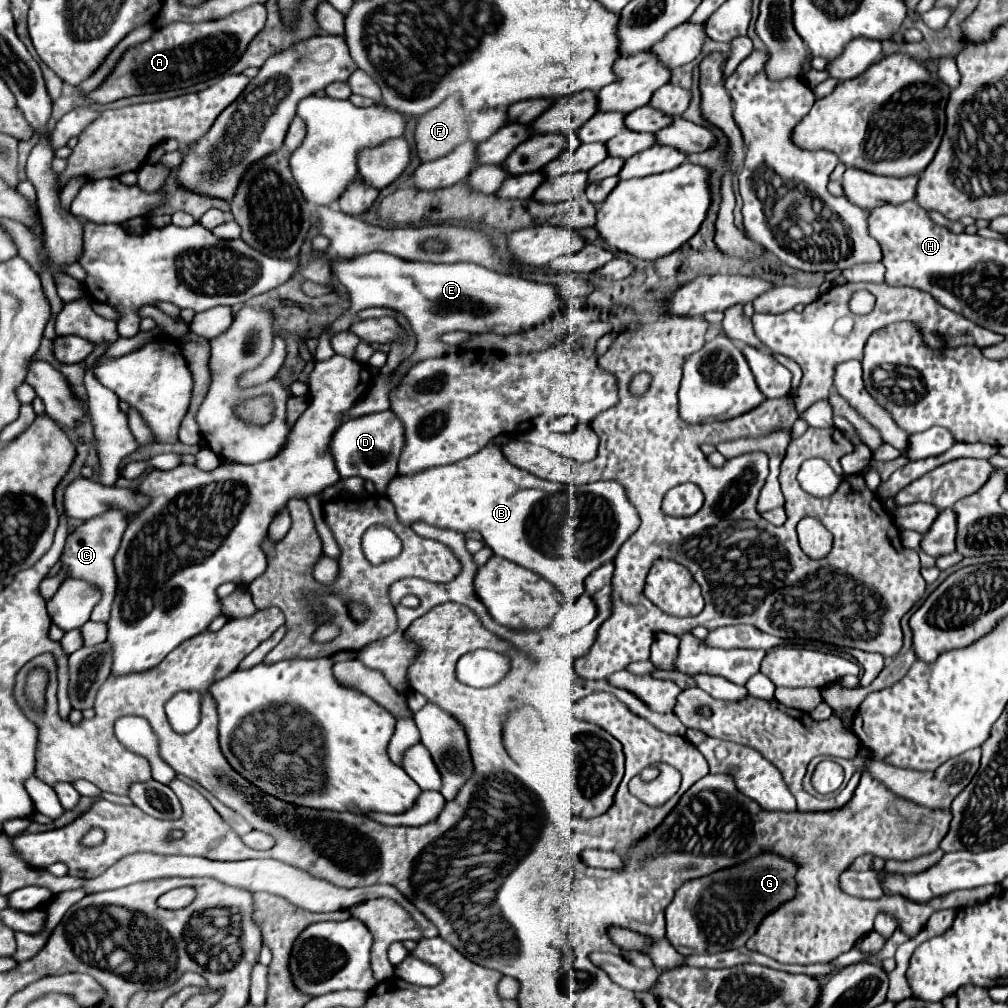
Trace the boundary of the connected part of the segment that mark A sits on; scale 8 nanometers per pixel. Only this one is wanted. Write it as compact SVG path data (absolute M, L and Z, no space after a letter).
M250 5L248 9L236 11L216 21L170 23L162 29L156 29L148 41L126 49L126 53L120 57L110 75L102 81L102 85L90 93L84 93L84 97L92 103L112 103L116 99L130 95L182 89L218 77L240 59L240 55L246 51L254 35L262 31L264 23L266 23L264 5Z

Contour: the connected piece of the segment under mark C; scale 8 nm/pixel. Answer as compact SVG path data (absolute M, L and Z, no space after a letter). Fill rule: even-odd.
M108 507L100 517L84 521L84 525L80 525L76 531L72 531L66 539L62 563L64 563L64 567L70 569L70 577L86 579L86 581L98 585L102 591L102 597L90 615L92 621L108 621L108 617L110 617L110 607L112 607L114 593L116 593L116 573L114 573L112 559L120 547L124 529L126 529L124 513L118 507Z

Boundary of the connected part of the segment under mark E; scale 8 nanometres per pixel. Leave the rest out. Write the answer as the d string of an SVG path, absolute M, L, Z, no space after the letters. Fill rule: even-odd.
M314 251L308 257L312 261L326 259L332 273L336 273L336 277L348 289L350 295L350 307L318 338L315 359L323 361L335 355L330 345L330 337L334 333L350 329L360 309L386 307L406 315L418 339L416 351L392 371L392 377L408 373L412 365L424 359L440 357L450 352L451 348L440 340L444 333L466 331L466 333L514 335L550 321L566 307L560 289L554 289L556 285L536 283L522 277L496 273L476 263L444 265L444 263L426 263L426 261L404 261L384 251L374 251L352 259L332 257L326 251Z

